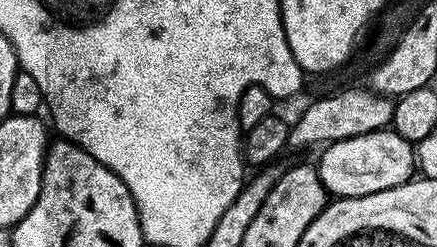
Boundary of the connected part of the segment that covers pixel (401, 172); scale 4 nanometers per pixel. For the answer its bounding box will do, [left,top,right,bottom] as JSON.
[315,128,417,198]

